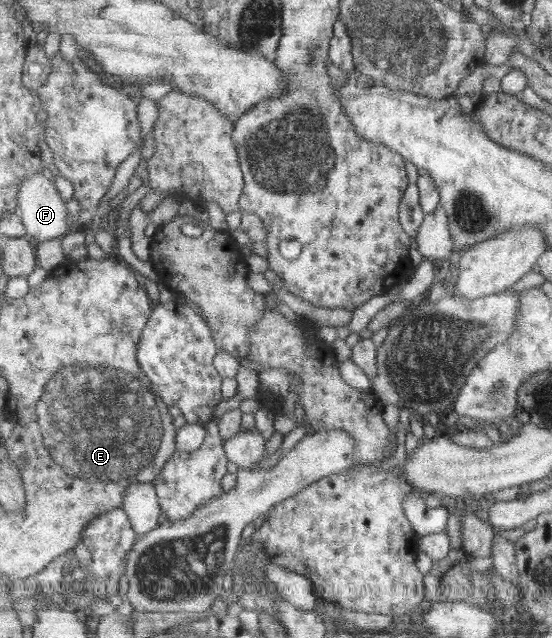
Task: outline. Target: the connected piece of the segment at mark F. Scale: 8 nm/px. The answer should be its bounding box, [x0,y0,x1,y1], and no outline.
[18,172,73,243]

